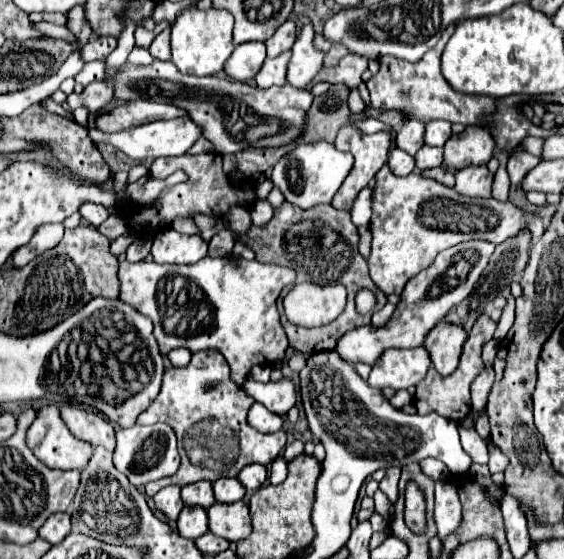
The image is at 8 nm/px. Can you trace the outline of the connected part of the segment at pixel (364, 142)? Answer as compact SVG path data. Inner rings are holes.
M345 124L335 138L335 148L343 152L351 152L355 158L349 176L345 178L341 190L335 194L331 202L331 206L349 212L357 194L369 184L369 180L387 162L389 134L387 132L361 134L355 126Z

